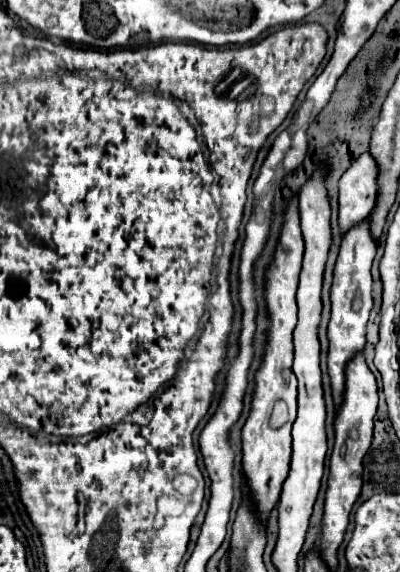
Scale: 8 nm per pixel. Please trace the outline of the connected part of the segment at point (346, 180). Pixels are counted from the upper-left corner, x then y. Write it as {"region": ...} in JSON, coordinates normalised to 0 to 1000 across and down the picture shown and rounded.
{"region":[[[918,264],[918,267],[903,267],[903,274],[893,274],[893,281],[883,281],[883,288],[848,313],[848,393],[853,393],[853,404],[863,407],[893,386],[913,383],[928,372],[938,348],[943,348],[943,285],[933,281],[933,271]]]}

